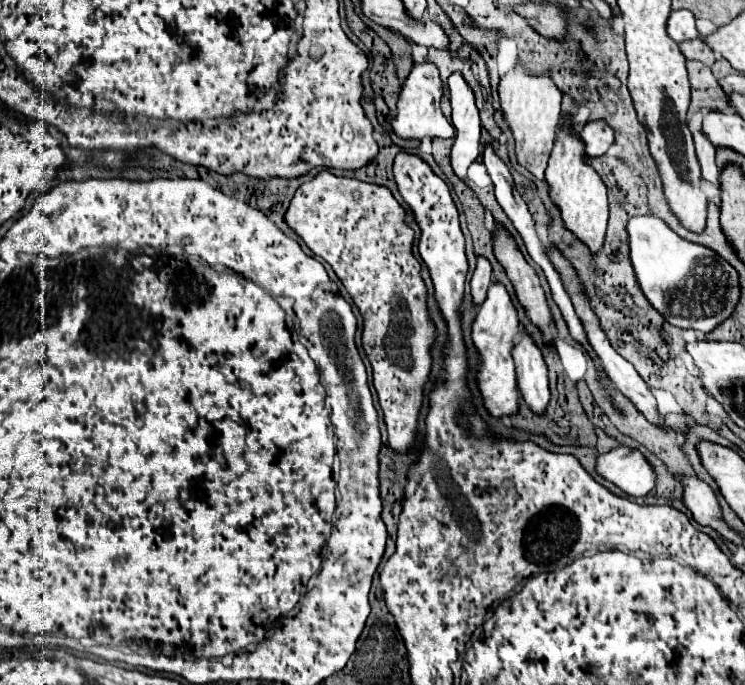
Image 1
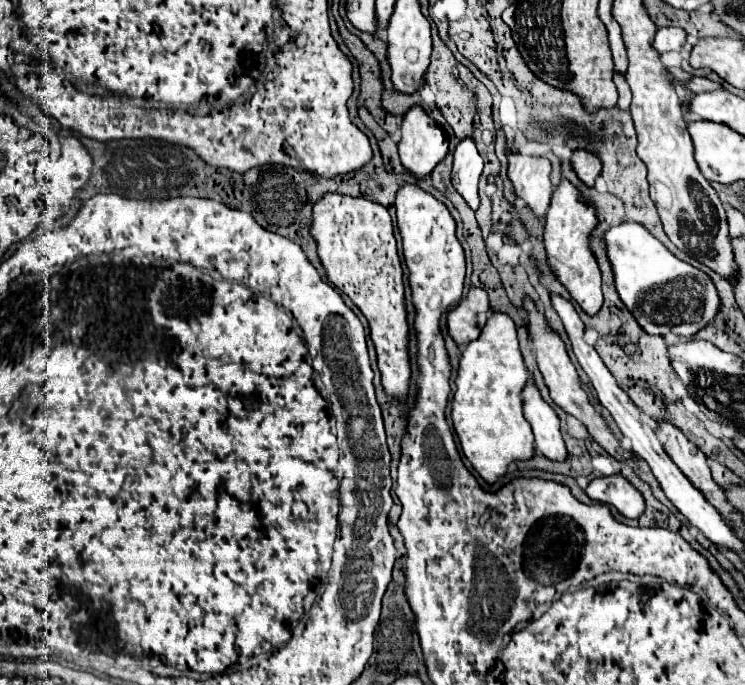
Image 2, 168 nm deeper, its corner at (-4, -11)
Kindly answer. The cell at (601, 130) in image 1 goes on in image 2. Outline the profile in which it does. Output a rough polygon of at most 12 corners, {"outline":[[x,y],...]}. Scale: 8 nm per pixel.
{"outline":[[575,150],[571,168],[585,186],[593,186],[601,160]]}

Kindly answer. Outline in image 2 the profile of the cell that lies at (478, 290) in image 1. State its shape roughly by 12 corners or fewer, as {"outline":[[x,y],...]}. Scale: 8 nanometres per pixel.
{"outline":[[471,288],[447,314],[457,346],[479,338],[489,314],[483,288]]}

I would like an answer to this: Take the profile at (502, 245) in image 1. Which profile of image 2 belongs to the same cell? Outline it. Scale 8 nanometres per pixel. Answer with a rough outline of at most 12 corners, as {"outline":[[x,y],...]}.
{"outline":[[525,304],[537,364],[553,402],[609,456],[631,460],[581,388],[563,340]]}

